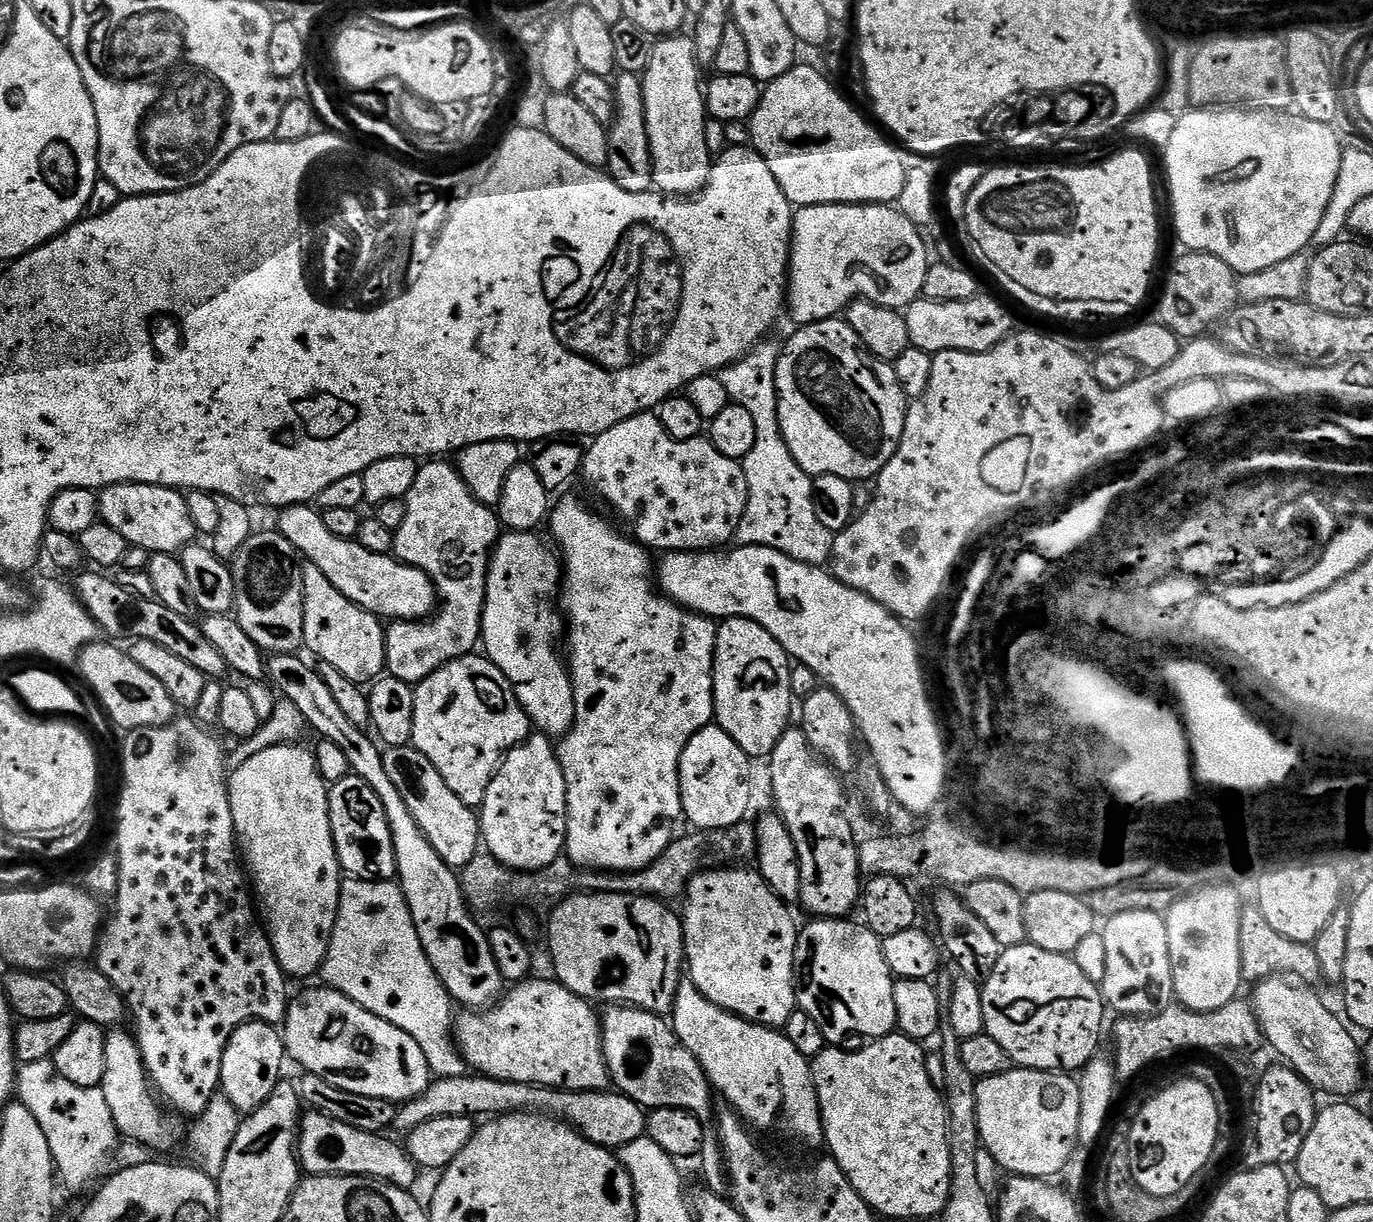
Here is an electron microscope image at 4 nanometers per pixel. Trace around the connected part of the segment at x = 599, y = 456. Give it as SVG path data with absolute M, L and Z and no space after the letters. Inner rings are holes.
M650 411L610 426L589 444L582 480L584 476L585 482L632 527L631 535L645 548L664 548L665 553L716 550L735 537L748 497L744 466L718 454L711 440L678 442L662 430L662 422L655 411Z

